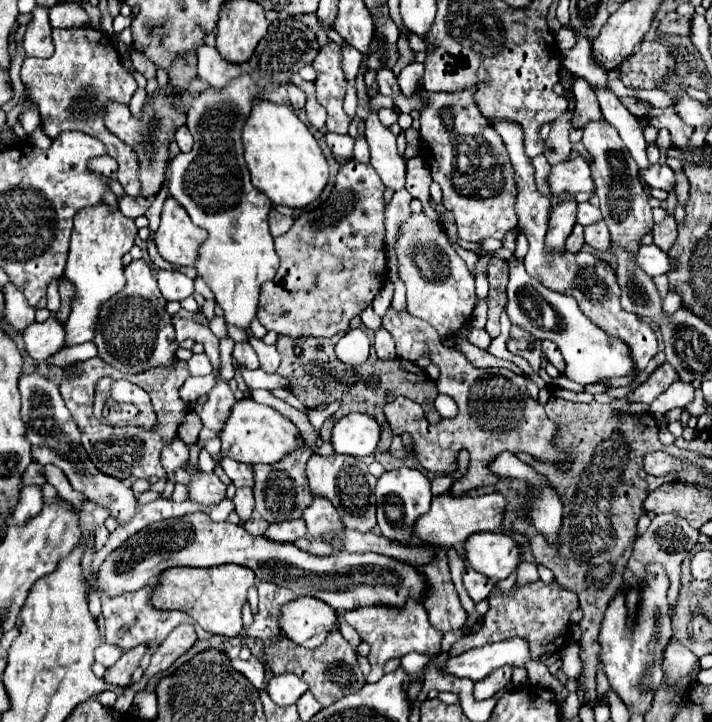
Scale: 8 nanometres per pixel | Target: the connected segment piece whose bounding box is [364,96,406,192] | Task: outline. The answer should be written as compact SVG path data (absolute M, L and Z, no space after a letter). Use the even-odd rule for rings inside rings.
M372 96L372 114L366 118L366 140L370 144L370 154L372 154L372 168L378 172L380 180L384 186L392 192L398 192L404 188L404 174L406 174L406 164L404 158L398 156L396 152L396 138L394 134L380 124L376 112L380 108L392 108L392 100L388 96Z

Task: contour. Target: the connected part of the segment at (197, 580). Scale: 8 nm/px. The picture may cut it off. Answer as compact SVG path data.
M224 564L220 568L170 568L162 574L152 604L158 608L182 610L212 634L240 636L242 608L248 602L248 590L252 586L256 586L254 572L236 564Z

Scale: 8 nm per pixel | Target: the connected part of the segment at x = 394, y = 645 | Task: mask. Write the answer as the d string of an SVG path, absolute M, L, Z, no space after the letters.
M412 600L412 604L408 604L408 608L404 608L404 612L396 612L396 608L394 610L392 608L356 608L356 610L348 610L344 614L344 618L350 626L356 628L360 638L368 640L368 644L372 646L372 650L368 654L372 672L368 674L366 682L378 682L384 676L384 664L390 658L400 658L408 652L420 652L426 656L436 656L440 652L442 632L436 632L430 626L426 608L416 600Z

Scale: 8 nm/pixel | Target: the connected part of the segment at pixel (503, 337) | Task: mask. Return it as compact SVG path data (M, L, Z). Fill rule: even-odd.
M504 310L504 314L500 316L500 322L502 322L502 332L500 332L500 336L498 336L498 338L494 338L494 340L492 340L492 344L490 344L488 352L490 352L490 354L494 354L496 358L504 358L504 360L508 360L508 362L514 362L516 366L520 366L520 368L526 372L528 362L526 362L524 358L516 356L516 354L512 354L512 352L506 348L508 338L510 338L510 326L512 326L512 324L510 324L510 320L508 320L508 316L506 316L506 310Z

